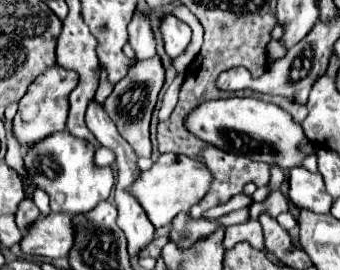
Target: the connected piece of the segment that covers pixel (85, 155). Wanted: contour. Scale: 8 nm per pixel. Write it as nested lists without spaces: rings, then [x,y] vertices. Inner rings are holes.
[[[53,133],[51,137],[39,141],[31,153],[25,157],[25,167],[29,171],[31,181],[45,189],[45,193],[51,199],[51,211],[53,213],[69,213],[69,215],[81,215],[89,213],[97,207],[99,201],[105,201],[115,185],[115,171],[111,167],[107,169],[95,169],[93,167],[93,153],[91,145],[87,141],[79,141],[67,133]]]

